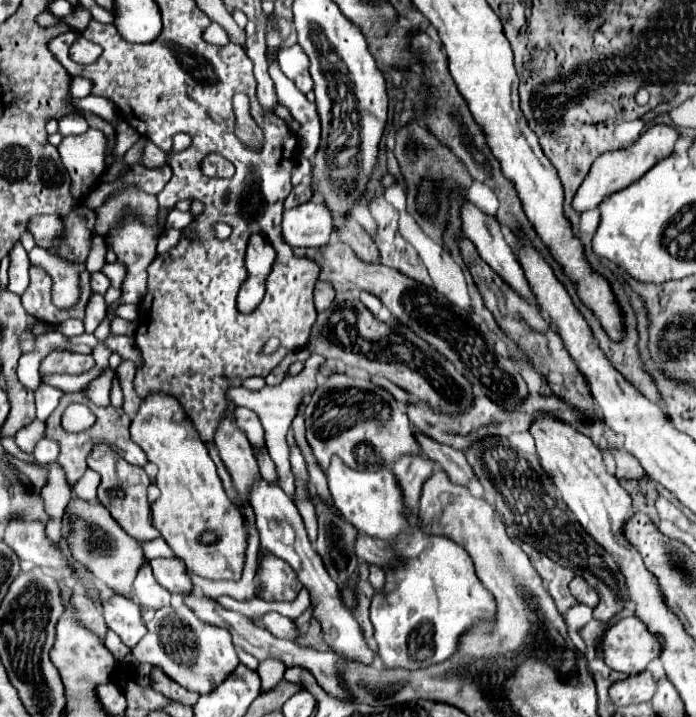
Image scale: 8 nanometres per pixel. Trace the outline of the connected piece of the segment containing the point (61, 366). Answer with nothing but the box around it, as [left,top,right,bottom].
[40,352,94,376]

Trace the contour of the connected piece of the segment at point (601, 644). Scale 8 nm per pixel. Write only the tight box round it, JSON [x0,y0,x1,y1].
[596,616,660,674]

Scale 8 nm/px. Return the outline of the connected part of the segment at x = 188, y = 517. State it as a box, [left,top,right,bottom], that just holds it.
[130,394,248,580]

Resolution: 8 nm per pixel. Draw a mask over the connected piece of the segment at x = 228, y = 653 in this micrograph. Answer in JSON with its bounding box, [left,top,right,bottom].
[132,606,240,696]

